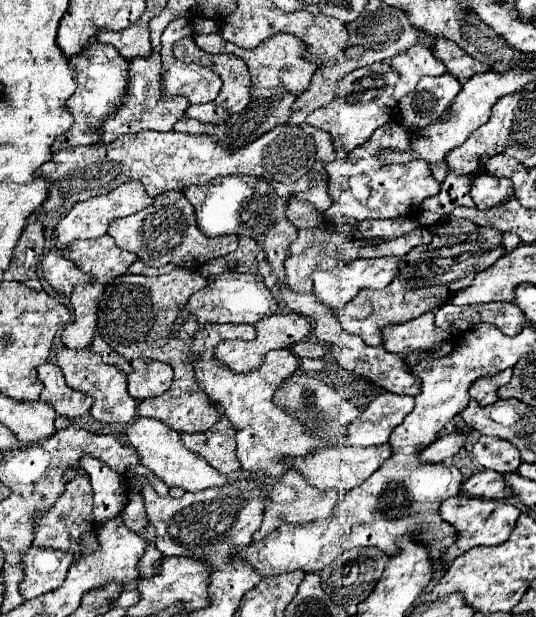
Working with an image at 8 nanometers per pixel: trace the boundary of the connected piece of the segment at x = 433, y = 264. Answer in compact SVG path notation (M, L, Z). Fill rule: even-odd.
M479 228L477 236L463 236L461 240L451 238L451 236L433 236L431 244L417 246L401 258L399 272L389 286L385 286L383 290L361 290L357 298L353 298L349 304L345 304L345 308L341 310L341 324L343 324L345 332L361 336L365 340L365 344L369 344L369 346L381 346L381 330L385 326L405 324L405 322L415 320L417 316L421 316L425 312L431 312L433 308L445 304L453 292L469 286L477 272L495 264L495 260L501 258L501 254L503 254L503 248L499 246L499 242L501 242L501 232L499 230L495 232L493 228ZM457 258L465 260L467 264L455 264Z

